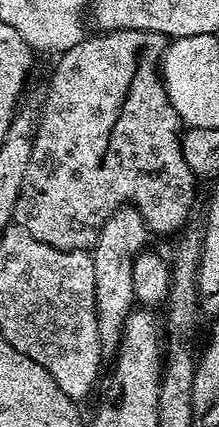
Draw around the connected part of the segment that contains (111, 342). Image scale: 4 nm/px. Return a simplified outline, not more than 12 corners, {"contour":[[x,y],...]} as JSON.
{"contour":[[124,205],[92,250],[98,342],[114,351],[135,308],[132,263],[147,248]]}

